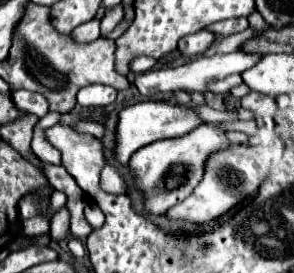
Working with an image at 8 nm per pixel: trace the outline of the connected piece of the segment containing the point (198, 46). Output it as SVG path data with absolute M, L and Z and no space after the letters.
M200 30L196 34L190 34L188 38L182 38L178 42L178 52L184 56L184 58L194 58L198 54L204 54L206 48L214 42L214 34L208 32L208 30Z

